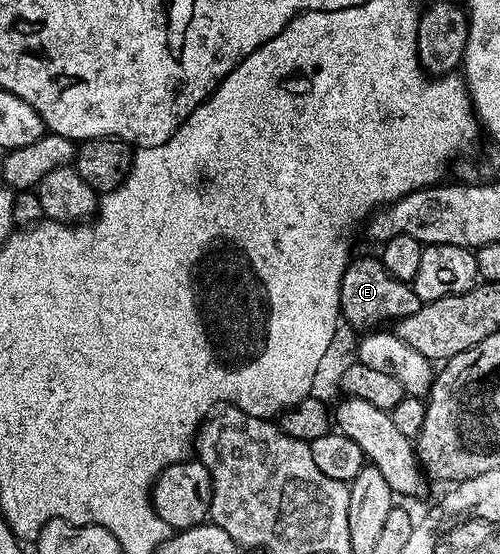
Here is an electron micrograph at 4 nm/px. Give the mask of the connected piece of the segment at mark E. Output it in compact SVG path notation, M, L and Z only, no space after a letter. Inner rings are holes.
M380 258L357 259L350 262L349 268L343 273L341 282L341 313L344 322L361 329L377 329L390 319L396 321L403 317L411 317L415 309L422 305L421 298L413 292L410 284L399 281L387 273Z

